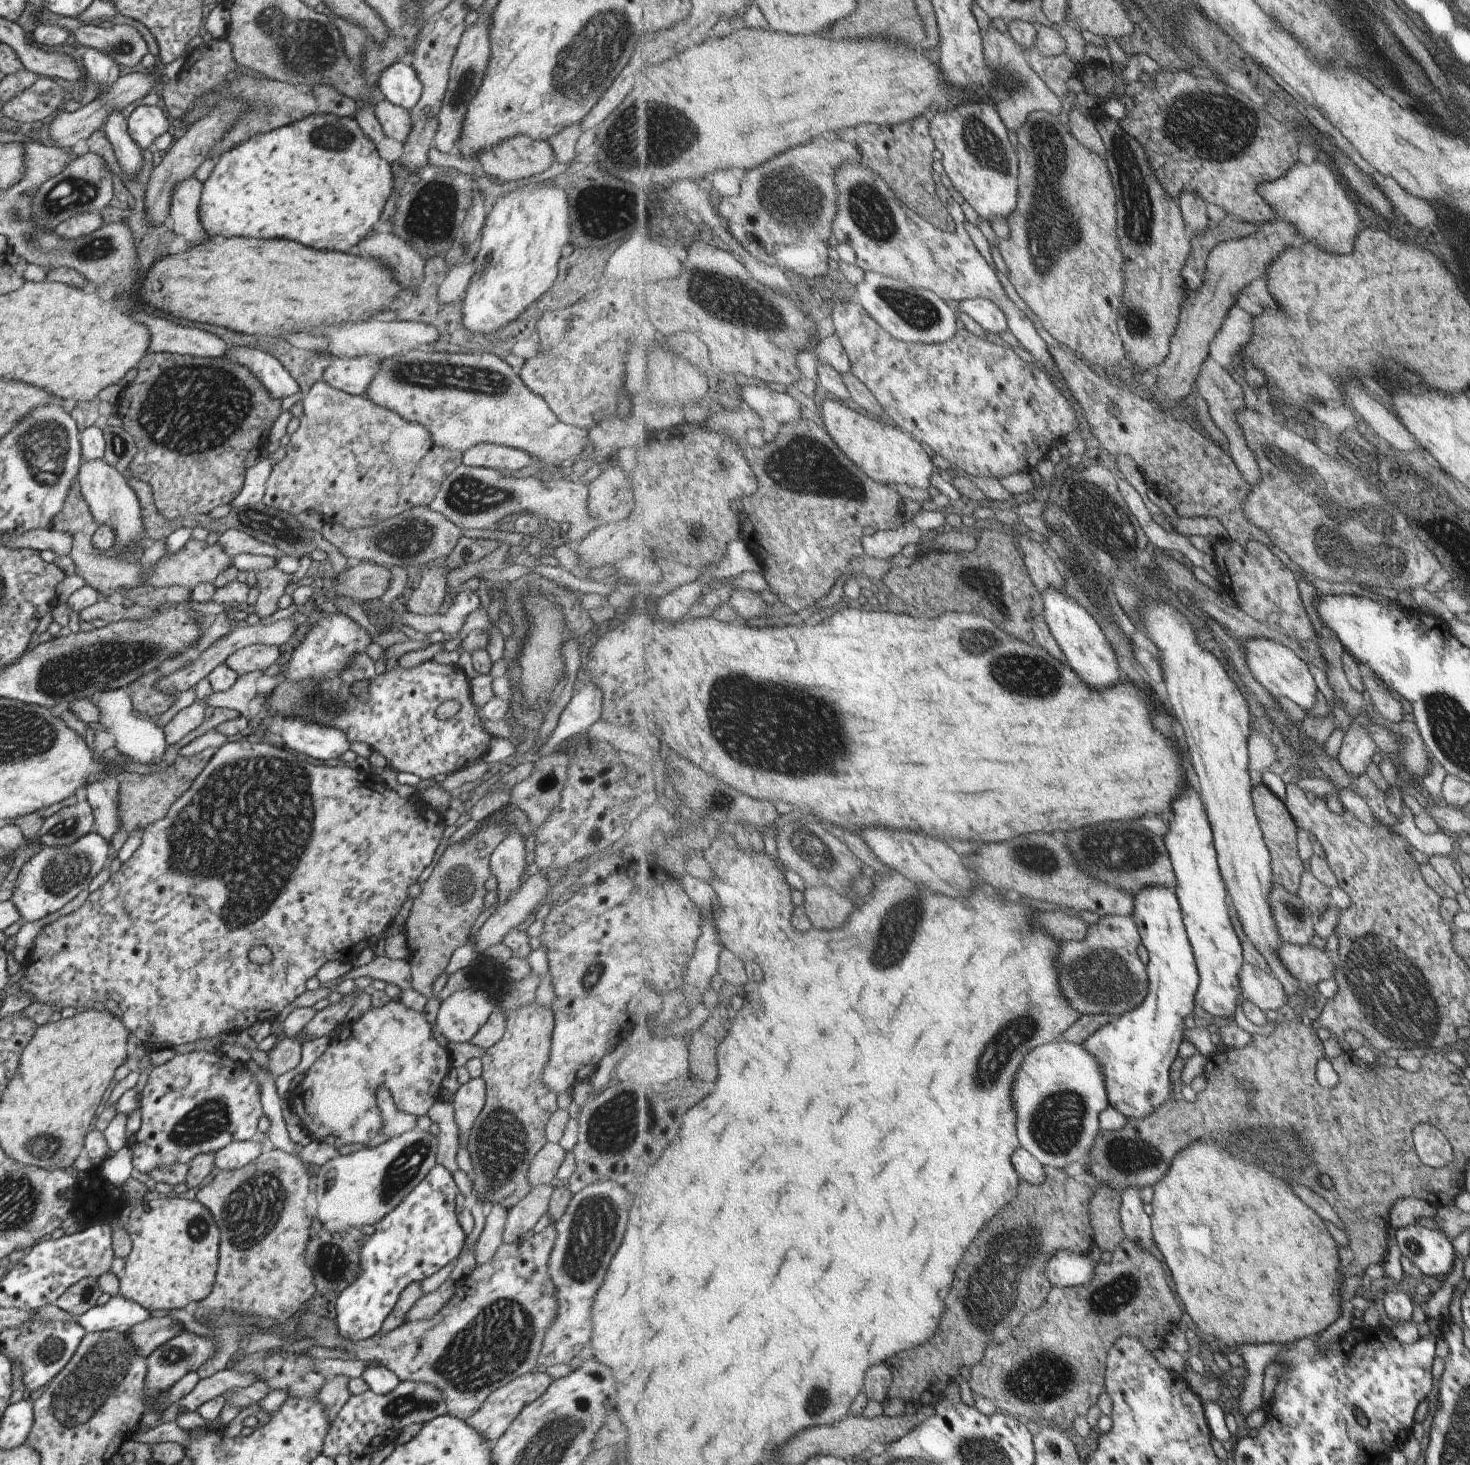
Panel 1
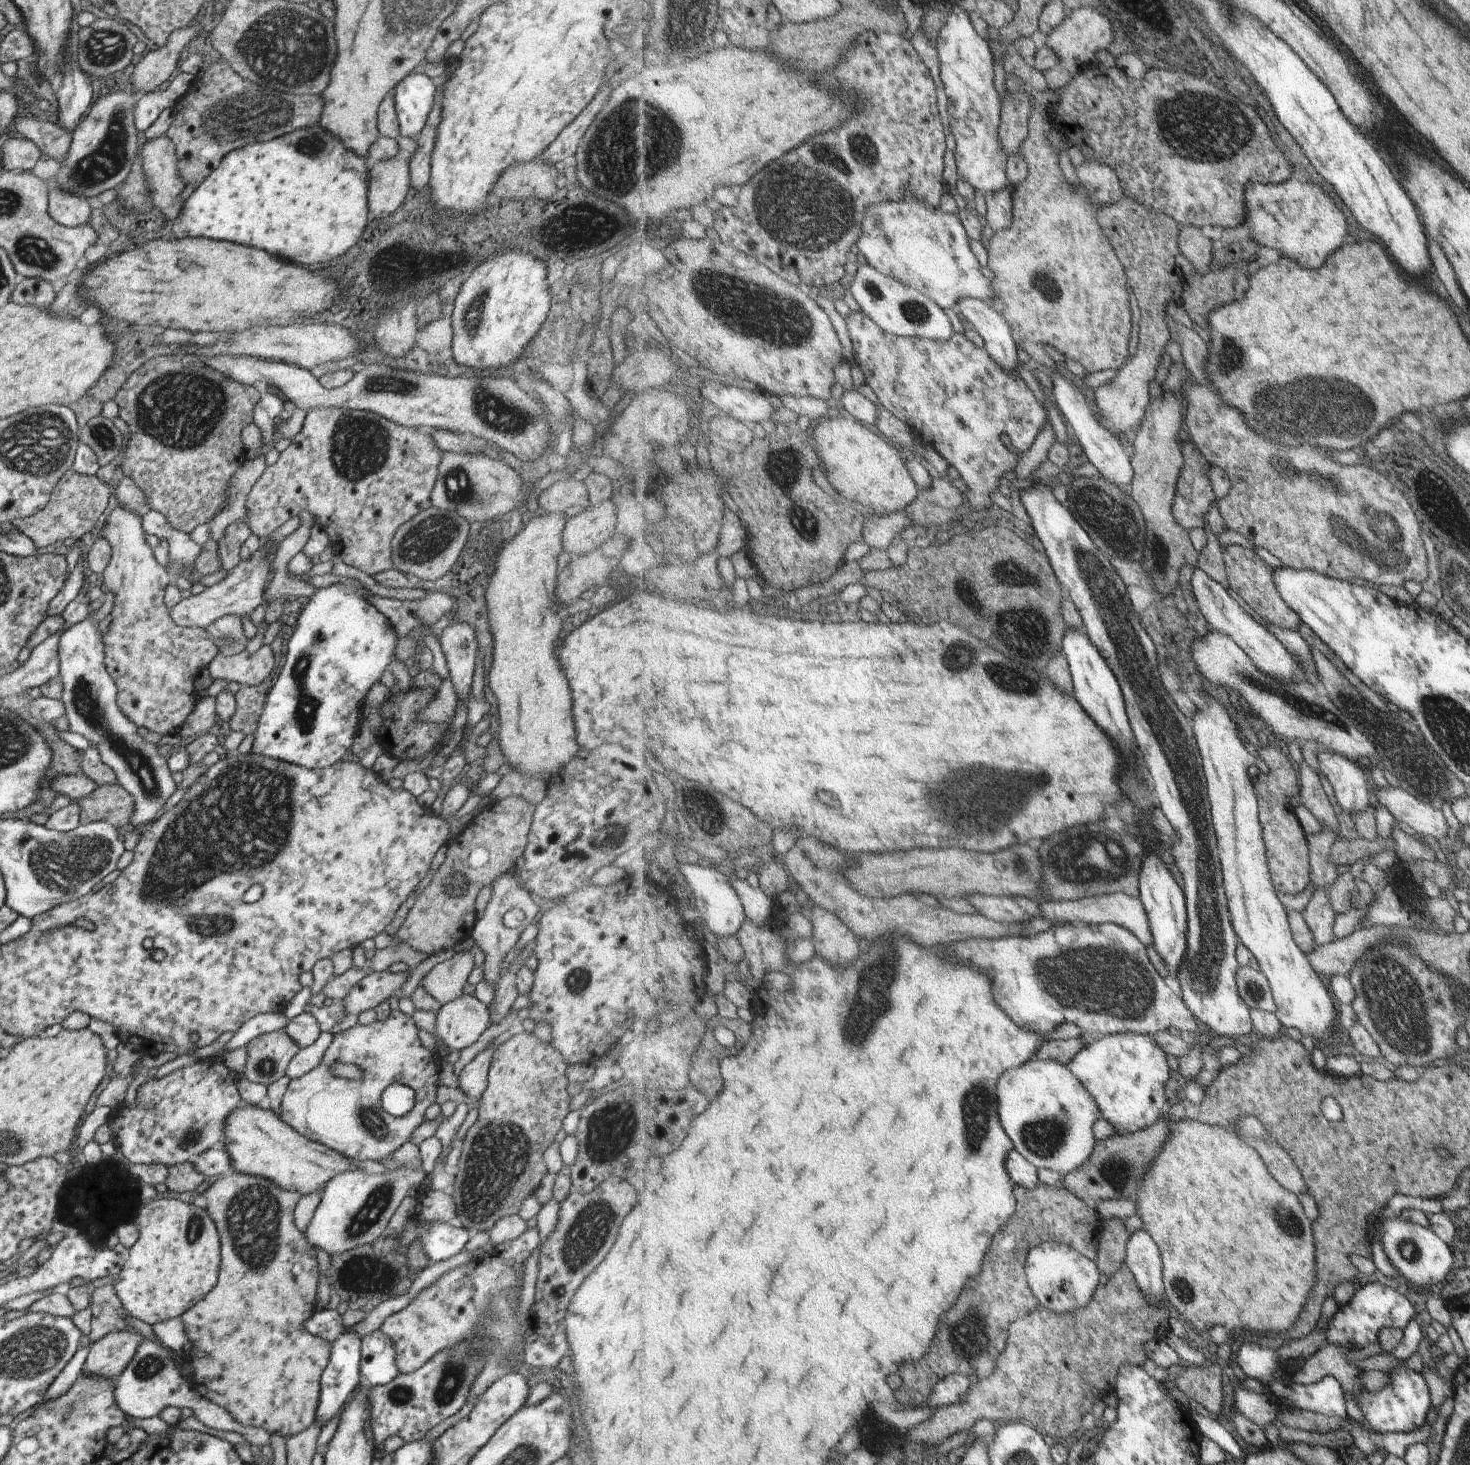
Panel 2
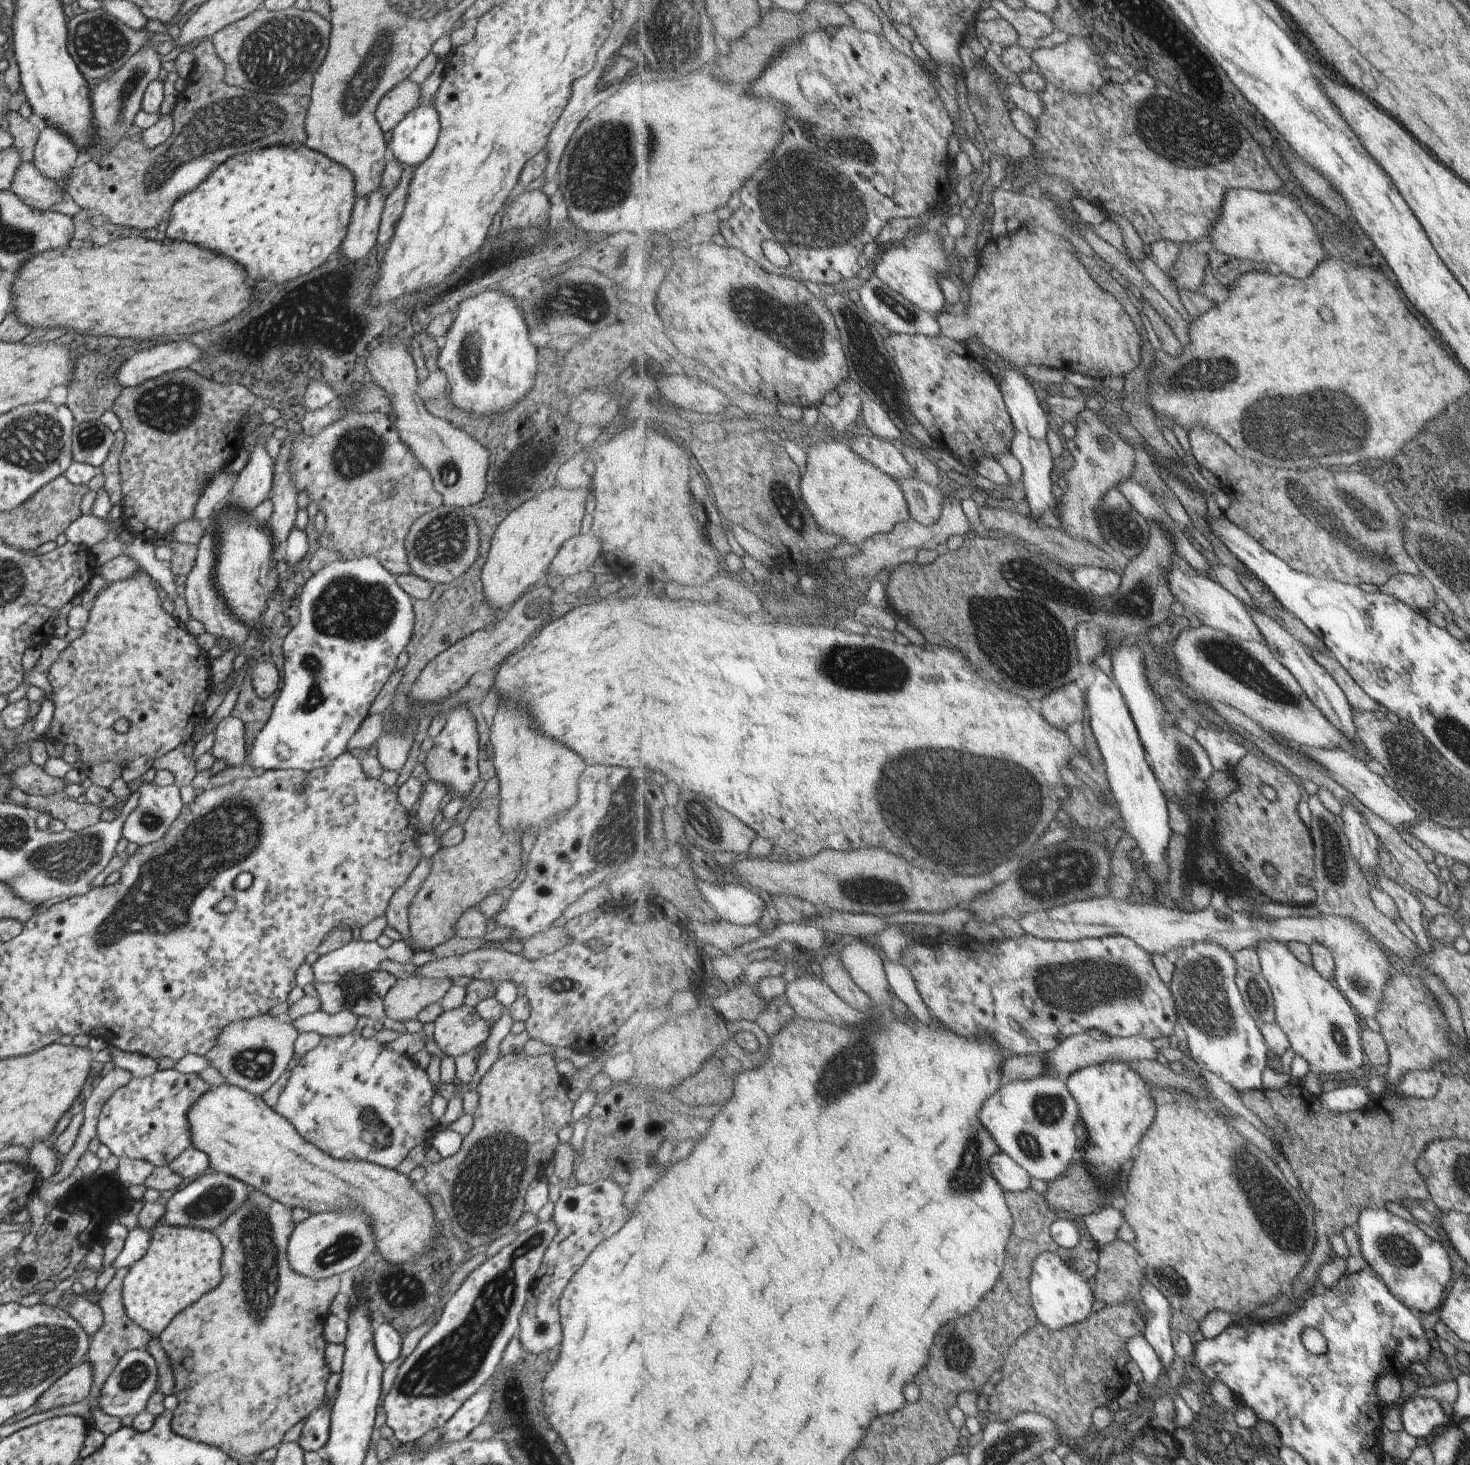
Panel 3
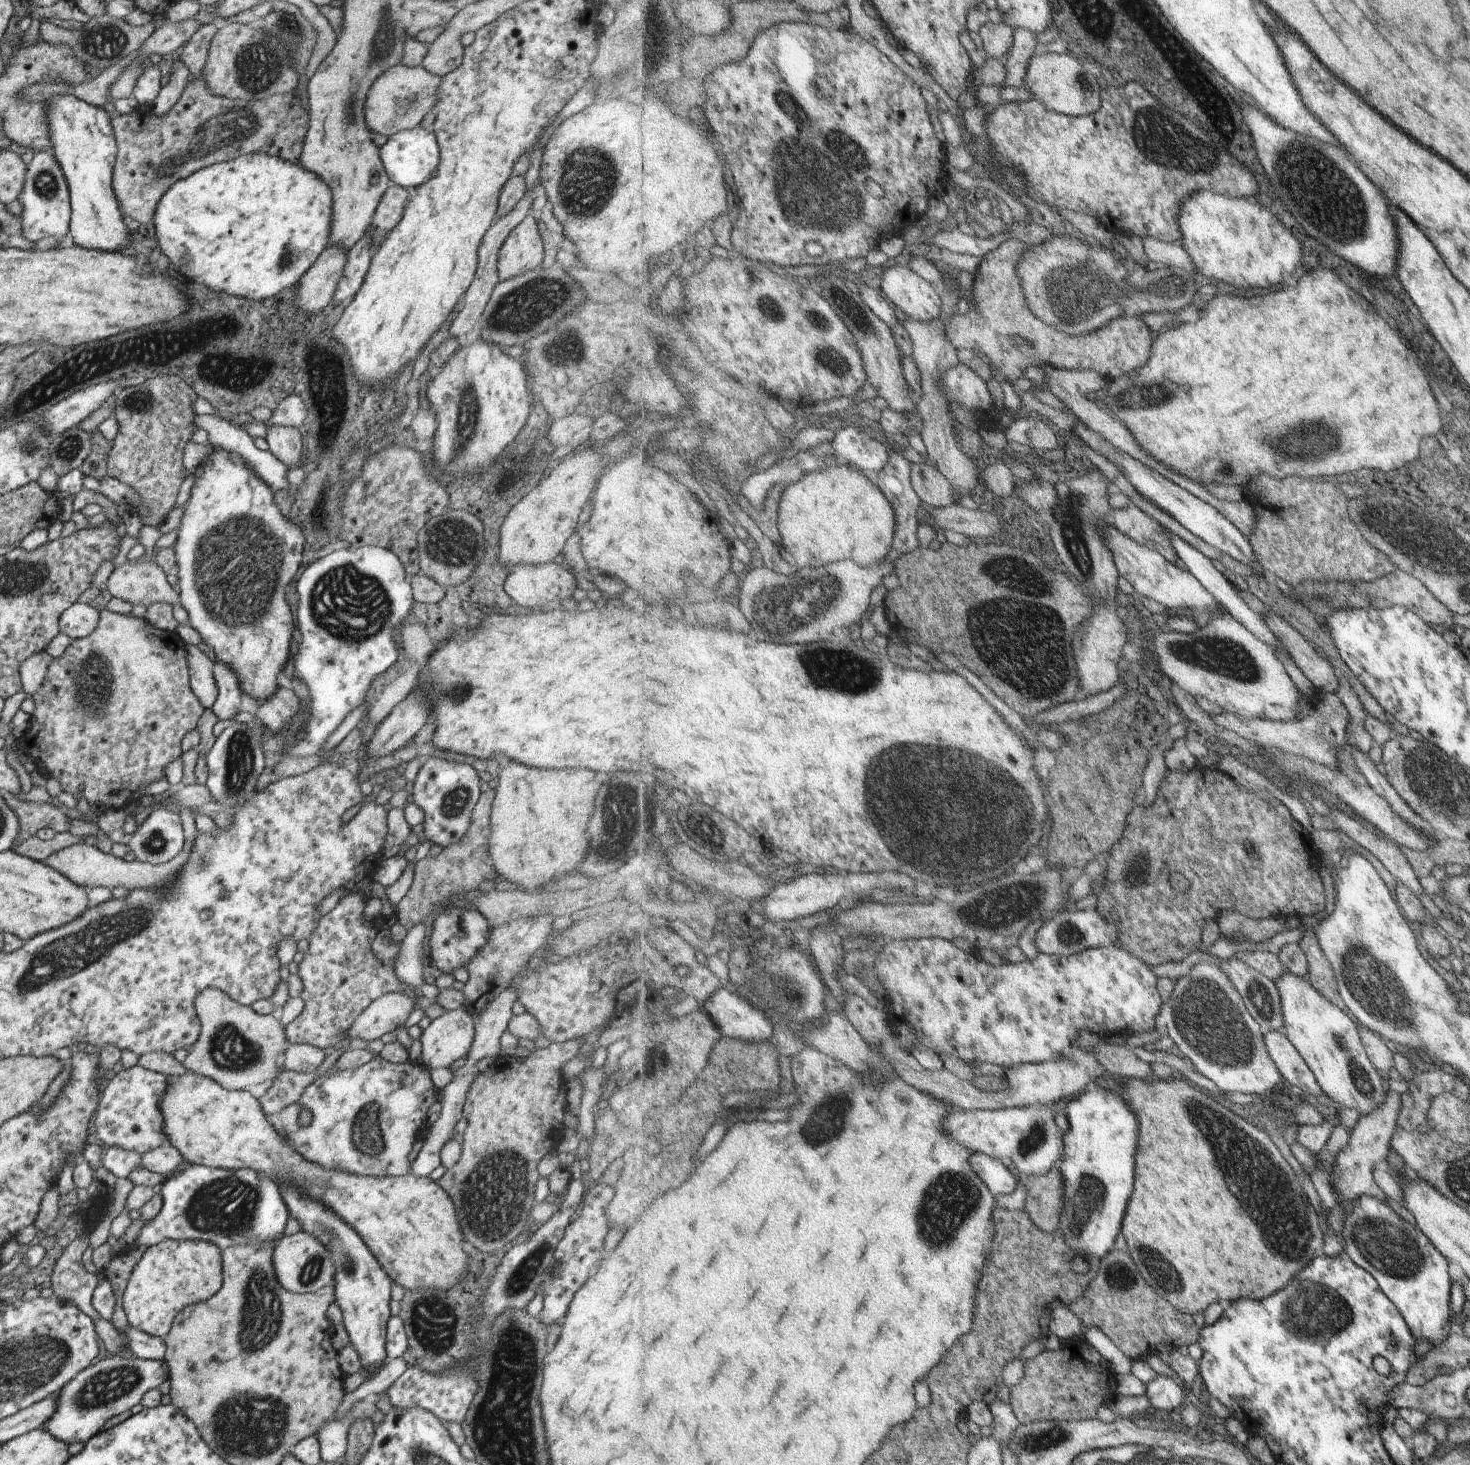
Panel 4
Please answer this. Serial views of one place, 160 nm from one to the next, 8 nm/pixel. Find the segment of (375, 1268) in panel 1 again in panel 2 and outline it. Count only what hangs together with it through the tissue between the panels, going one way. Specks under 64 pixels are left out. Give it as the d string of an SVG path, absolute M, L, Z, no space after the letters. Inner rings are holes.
M417 1222L417 1226L401 1228L402 1238L400 1242L413 1242L416 1238L422 1238L422 1248L429 1256L430 1264L450 1258L461 1252L466 1246L471 1233L458 1226L457 1223L441 1223L429 1225L426 1222ZM347 1330L332 1343L332 1350L329 1363L321 1376L321 1393L318 1406L315 1412L315 1422L321 1427L326 1426L340 1408L348 1400L348 1396L360 1384L360 1359L361 1359L361 1339L354 1334L348 1334Z

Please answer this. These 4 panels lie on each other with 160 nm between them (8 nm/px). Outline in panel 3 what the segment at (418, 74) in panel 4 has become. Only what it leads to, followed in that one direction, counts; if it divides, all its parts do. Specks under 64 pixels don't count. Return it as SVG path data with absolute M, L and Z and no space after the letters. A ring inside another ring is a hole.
M406 79L382 96L375 118L383 133L393 131L402 118L418 106L420 100L418 94L420 94L420 85Z

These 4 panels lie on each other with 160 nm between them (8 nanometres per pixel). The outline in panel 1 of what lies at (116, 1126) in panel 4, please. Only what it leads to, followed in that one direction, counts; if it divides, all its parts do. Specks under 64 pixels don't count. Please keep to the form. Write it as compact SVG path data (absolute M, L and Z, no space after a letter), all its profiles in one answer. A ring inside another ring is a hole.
M195 1051L176 1054L172 1060L150 1069L141 1095L141 1127L129 1142L132 1164L146 1173L156 1167L190 1162L200 1153L213 1154L234 1141L249 1141L258 1137L257 1124L264 1114L260 1090L245 1063L230 1060L224 1053Z

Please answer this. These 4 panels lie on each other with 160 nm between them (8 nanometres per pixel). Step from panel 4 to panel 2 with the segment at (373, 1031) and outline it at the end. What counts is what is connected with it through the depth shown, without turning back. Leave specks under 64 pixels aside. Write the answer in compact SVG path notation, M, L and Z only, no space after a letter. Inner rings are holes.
M473 950L459 954L455 953L450 960L437 964L421 979L419 984L423 985L423 989L441 1005L460 998L463 995L462 989L467 982L467 978L474 968L474 960L472 958Z

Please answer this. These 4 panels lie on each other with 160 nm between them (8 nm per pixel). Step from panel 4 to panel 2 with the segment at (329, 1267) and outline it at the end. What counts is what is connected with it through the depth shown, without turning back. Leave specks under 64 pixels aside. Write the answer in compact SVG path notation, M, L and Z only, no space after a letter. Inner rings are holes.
M412 1169L390 1170L390 1174L368 1174L354 1171L339 1174L327 1182L321 1192L321 1201L315 1210L311 1223L303 1235L314 1248L322 1248L331 1255L374 1243L384 1232L408 1189L426 1176L422 1171Z

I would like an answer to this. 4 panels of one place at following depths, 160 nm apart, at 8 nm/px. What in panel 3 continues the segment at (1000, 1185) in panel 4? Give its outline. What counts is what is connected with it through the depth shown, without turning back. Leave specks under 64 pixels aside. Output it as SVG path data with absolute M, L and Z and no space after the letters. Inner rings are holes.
M1000 1152L990 1160L990 1166L994 1170L994 1176L1002 1184L1002 1188L1010 1192L1024 1192L1031 1188L1032 1174L1014 1161L1010 1154Z

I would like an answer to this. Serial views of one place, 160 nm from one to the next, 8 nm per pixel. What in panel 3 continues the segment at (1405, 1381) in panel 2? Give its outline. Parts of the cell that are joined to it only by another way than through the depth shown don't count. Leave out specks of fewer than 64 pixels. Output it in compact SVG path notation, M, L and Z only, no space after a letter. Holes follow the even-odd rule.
M1418 1391L1400 1408L1402 1431L1417 1438L1430 1436L1436 1428L1452 1424L1452 1418L1440 1408L1440 1404L1430 1396L1423 1396Z

